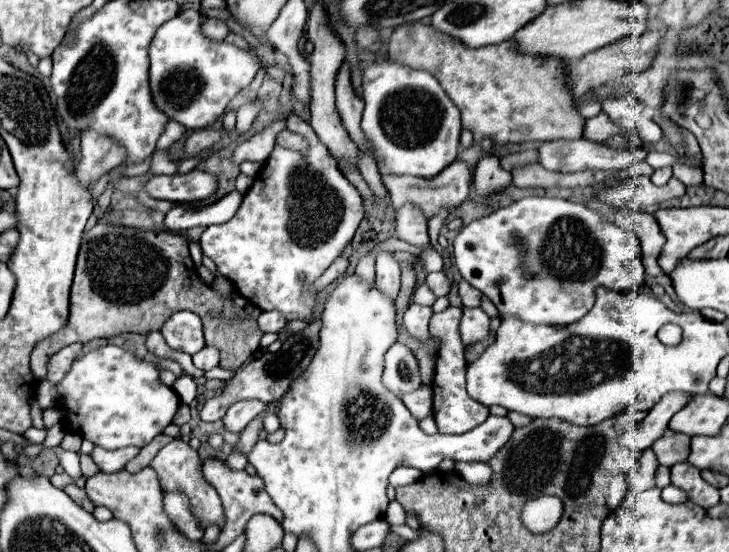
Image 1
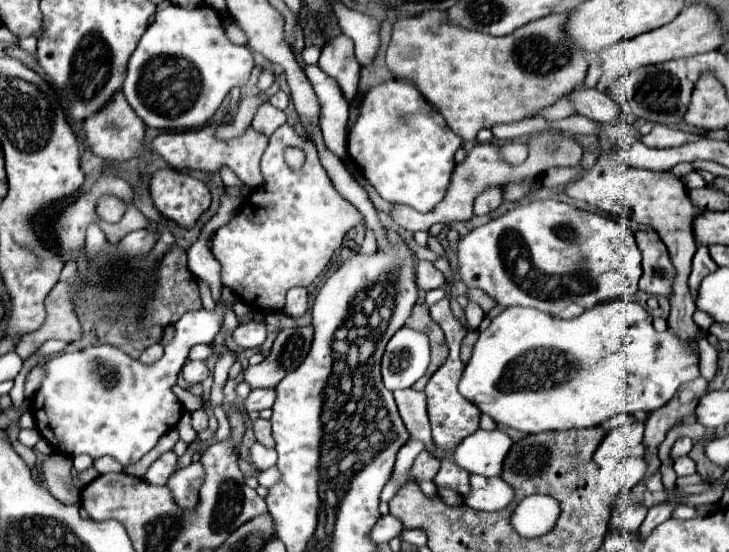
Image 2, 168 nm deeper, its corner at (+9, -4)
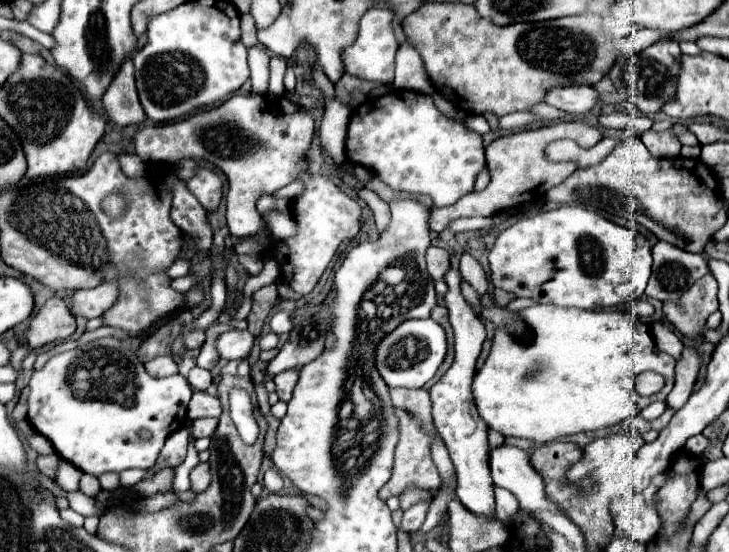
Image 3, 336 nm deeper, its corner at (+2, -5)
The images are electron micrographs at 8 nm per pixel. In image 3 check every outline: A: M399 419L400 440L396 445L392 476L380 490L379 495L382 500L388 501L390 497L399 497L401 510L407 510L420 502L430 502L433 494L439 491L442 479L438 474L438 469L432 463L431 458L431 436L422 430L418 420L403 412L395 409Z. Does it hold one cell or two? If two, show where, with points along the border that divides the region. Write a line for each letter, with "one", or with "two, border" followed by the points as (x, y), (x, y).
A: two, border (432, 495), (425, 489), (408, 488), (399, 497)

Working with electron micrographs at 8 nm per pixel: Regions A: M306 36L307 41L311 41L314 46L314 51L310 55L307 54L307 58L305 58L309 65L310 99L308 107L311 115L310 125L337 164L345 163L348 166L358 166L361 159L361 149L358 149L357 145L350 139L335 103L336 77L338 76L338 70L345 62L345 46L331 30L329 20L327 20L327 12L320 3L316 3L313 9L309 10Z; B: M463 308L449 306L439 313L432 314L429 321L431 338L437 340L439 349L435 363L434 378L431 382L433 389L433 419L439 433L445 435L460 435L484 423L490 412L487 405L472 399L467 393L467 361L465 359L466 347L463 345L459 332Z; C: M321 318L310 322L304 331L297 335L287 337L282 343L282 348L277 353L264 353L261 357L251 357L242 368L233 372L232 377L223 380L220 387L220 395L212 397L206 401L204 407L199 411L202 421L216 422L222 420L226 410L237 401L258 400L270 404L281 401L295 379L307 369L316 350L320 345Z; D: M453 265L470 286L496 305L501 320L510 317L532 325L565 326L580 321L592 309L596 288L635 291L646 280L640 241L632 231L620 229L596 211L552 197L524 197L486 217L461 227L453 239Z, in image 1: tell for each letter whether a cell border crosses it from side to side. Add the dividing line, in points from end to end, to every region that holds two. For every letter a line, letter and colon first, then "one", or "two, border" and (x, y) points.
A: one
B: one
C: one
D: one

